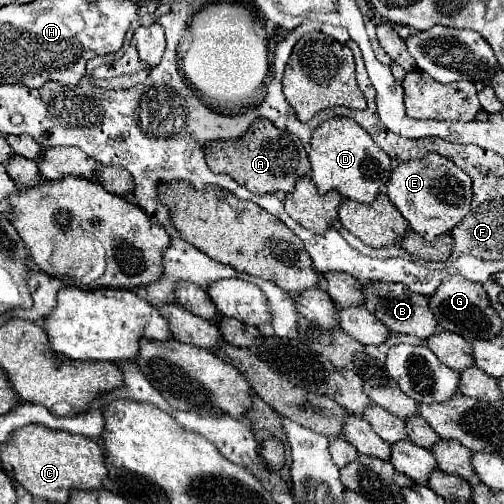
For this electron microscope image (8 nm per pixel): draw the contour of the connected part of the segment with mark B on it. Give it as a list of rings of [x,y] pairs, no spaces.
[[[364,283],[364,309],[376,315],[390,333],[406,333],[416,335],[420,339],[428,339],[436,331],[436,319],[428,309],[428,299],[420,293],[408,291],[402,283]]]

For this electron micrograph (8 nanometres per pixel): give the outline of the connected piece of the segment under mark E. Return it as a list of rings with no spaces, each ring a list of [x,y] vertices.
[[[428,153],[420,161],[402,161],[398,163],[388,177],[386,193],[410,227],[420,233],[426,241],[436,239],[438,235],[448,233],[456,223],[460,223],[470,211],[472,201],[472,183],[470,177],[458,169],[450,159]]]

